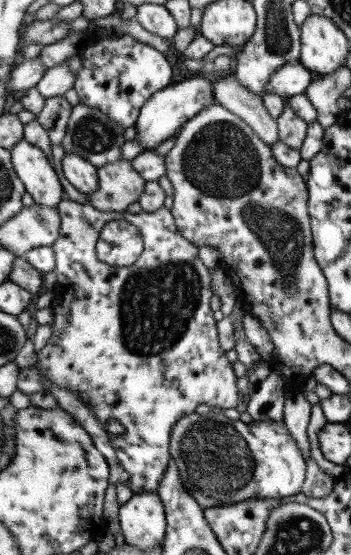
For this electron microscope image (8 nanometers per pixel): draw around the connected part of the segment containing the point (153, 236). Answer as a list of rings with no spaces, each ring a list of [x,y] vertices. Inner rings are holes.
[[[63,199],[57,209],[62,218],[62,225],[61,237],[59,237],[59,240],[57,240],[53,246],[54,252],[56,253],[55,273],[58,282],[54,289],[55,296],[52,298],[50,306],[54,313],[54,323],[52,324],[54,330],[53,336],[43,350],[36,352],[38,358],[37,364],[31,367],[31,369],[22,370],[20,373],[18,390],[28,396],[36,392],[47,393],[48,391],[45,389],[45,384],[43,384],[44,378],[50,383],[67,388],[70,392],[79,396],[79,400],[81,400],[85,406],[90,404],[90,410],[97,416],[97,420],[103,428],[113,419],[120,422],[124,427],[124,433],[119,435],[107,433],[107,437],[117,454],[119,462],[121,462],[122,468],[130,475],[130,487],[137,494],[151,491],[158,492],[162,480],[165,479],[166,472],[170,467],[171,452],[169,452],[169,440],[171,440],[171,430],[173,430],[175,422],[179,422],[183,416],[193,414],[199,404],[207,404],[212,409],[218,409],[220,411],[227,408],[237,408],[237,404],[239,404],[240,391],[239,388],[237,388],[237,374],[235,374],[235,370],[233,370],[233,363],[229,362],[229,358],[227,358],[227,351],[221,348],[219,332],[217,332],[217,320],[215,320],[215,314],[213,314],[214,312],[211,310],[211,296],[213,296],[214,293],[214,291],[212,291],[213,271],[199,258],[200,248],[187,240],[180,232],[172,209],[161,207],[156,211],[149,212],[144,210],[139,214],[133,214],[127,210],[123,214],[114,213],[113,211],[103,212],[93,205],[87,203],[81,204],[70,199]],[[117,218],[124,218],[131,224],[137,226],[141,232],[141,237],[143,237],[144,252],[133,266],[111,266],[111,264],[106,264],[98,258],[97,248],[103,226]]]

